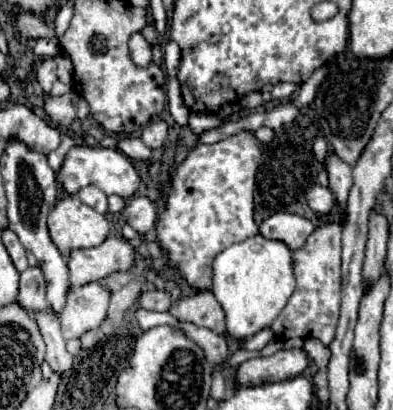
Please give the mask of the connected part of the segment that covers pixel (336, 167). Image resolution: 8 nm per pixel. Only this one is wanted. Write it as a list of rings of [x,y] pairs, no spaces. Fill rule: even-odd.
[[[329,154],[327,156],[327,162],[325,162],[325,168],[329,172],[329,188],[331,192],[335,194],[343,214],[345,214],[345,206],[347,206],[347,196],[349,196],[349,190],[353,186],[353,176],[351,176],[351,166],[345,164],[343,160],[339,160],[335,154]]]

